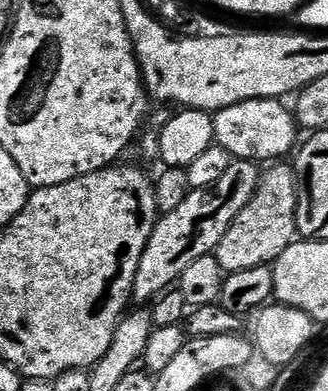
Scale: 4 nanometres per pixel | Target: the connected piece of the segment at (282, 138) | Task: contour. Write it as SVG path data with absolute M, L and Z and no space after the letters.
M252 99L216 112L213 115L214 144L237 161L269 165L280 160L299 143L299 128L293 112L283 104L281 99Z

